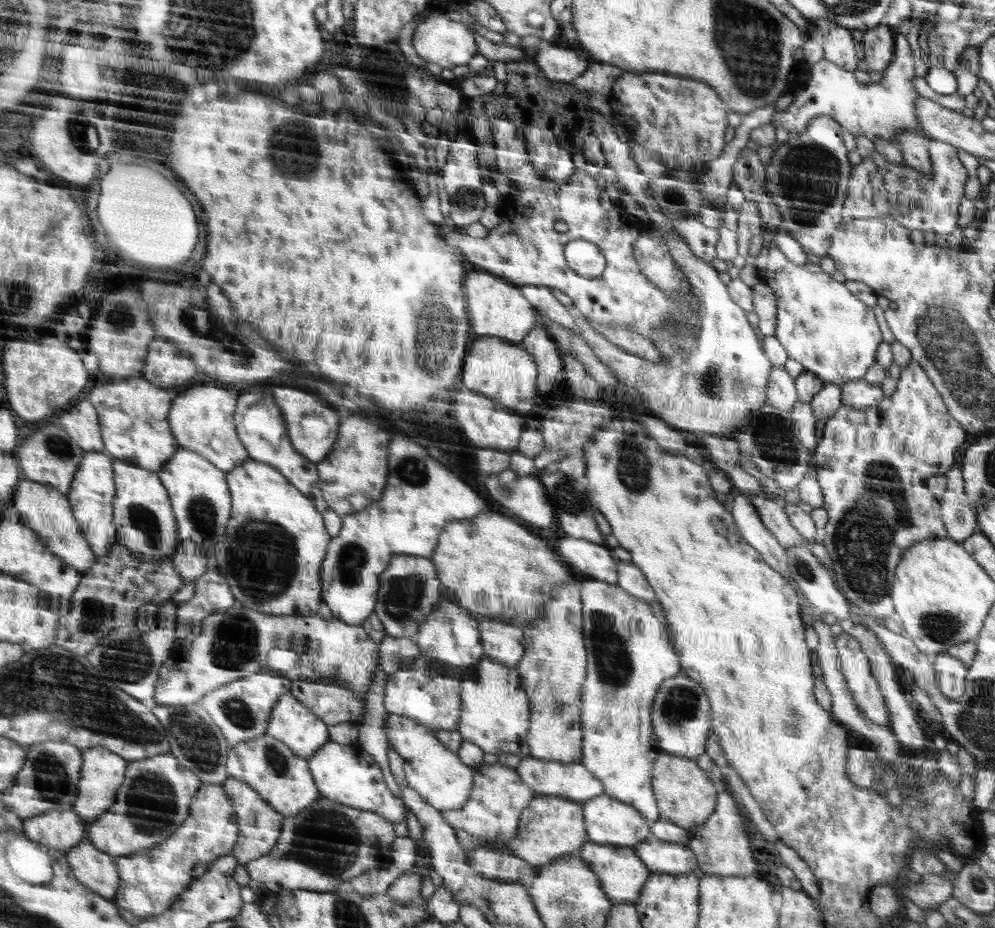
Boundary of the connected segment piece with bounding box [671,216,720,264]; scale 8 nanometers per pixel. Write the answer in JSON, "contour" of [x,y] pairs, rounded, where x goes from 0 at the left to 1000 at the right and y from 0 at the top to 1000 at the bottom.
{"contour":[[[688,233],[685,237],[674,237],[674,240],[678,251],[695,268],[696,275],[715,284],[716,278],[720,277],[723,249],[710,245],[699,233]]]}

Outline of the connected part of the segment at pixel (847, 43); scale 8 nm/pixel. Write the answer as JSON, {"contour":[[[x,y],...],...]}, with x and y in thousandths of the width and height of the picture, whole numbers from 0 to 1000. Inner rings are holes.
{"contour":[[[832,22],[816,23],[817,38],[822,41],[828,54],[828,64],[843,70],[845,73],[860,75],[862,58],[855,34]]]}

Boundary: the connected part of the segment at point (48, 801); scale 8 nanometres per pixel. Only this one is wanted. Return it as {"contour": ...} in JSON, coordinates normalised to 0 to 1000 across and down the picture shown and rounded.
{"contour":[[[64,798],[43,800],[30,804],[28,823],[20,832],[18,845],[4,853],[4,862],[12,875],[22,881],[34,881],[50,873],[72,872],[79,860],[85,824],[83,807]]]}

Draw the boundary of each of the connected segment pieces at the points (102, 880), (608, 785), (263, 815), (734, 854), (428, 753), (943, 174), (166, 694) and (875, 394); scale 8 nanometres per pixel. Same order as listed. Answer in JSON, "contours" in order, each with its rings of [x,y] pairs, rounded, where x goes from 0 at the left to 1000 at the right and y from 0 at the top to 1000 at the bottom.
{"contours":[[[[92,905],[83,906],[67,919],[78,948],[110,969],[124,955],[119,925],[98,914]]],[[[591,625],[585,633],[585,685],[590,705],[591,724],[584,752],[584,788],[586,791],[583,821],[606,842],[606,857],[627,863],[642,872],[656,888],[664,877],[657,853],[657,823],[667,810],[660,802],[654,777],[656,756],[663,738],[670,731],[684,726],[681,706],[669,675],[655,662],[650,648],[635,642],[621,629]]],[[[229,837],[223,847],[232,861],[232,866],[237,873],[236,877],[239,879],[240,901],[232,921],[236,922],[241,932],[247,932],[252,927],[268,921],[277,912],[287,880],[284,876],[277,875],[267,860],[261,858],[252,846],[244,842]]],[[[732,850],[724,853],[724,871],[719,872],[720,879],[716,879],[712,888],[706,887],[695,895],[690,908],[702,923],[704,938],[712,944],[749,945],[758,942],[761,933],[756,916],[754,916],[754,905],[746,894],[746,881],[742,877],[740,864],[732,856]]],[[[393,769],[387,776],[387,790],[396,808],[406,820],[405,828],[411,849],[421,855],[430,866],[438,873],[460,873],[473,860],[477,831],[474,825],[466,823],[455,807],[450,807],[437,792],[437,786],[420,777]]],[[[934,151],[937,189],[923,188],[914,178],[892,175],[881,163],[857,179],[856,198],[852,198],[852,224],[848,225],[847,240],[856,236],[896,234],[912,247],[956,252],[961,248],[963,222],[969,211],[971,181],[963,172],[961,159],[952,152]]],[[[237,649],[235,653],[225,659],[219,659],[208,664],[202,672],[200,685],[194,689],[188,698],[178,699],[166,718],[161,720],[161,733],[158,737],[157,754],[159,760],[187,761],[201,756],[205,749],[211,748],[224,737],[235,735],[240,731],[256,727],[261,722],[275,722],[275,718],[269,713],[271,700],[295,700],[302,707],[302,716],[297,720],[284,722],[283,726],[292,734],[297,732],[310,733],[341,733],[343,737],[349,737],[361,752],[366,752],[366,763],[362,773],[369,768],[367,752],[373,740],[377,722],[381,718],[381,694],[370,686],[368,678],[364,673],[354,675],[338,666],[334,669],[326,668],[325,663],[312,664],[277,664],[265,662],[246,654]]],[[[868,407],[848,413],[845,419],[846,436],[859,441],[879,439],[890,428],[884,415],[873,413]]]]}

